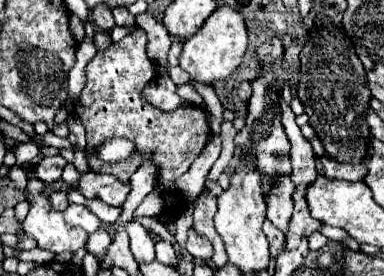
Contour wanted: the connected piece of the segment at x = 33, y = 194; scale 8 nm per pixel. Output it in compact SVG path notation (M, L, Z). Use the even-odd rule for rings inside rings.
M28 173L28 195L30 201L30 213L24 219L24 231L26 235L34 237L40 249L46 249L50 253L76 253L80 247L84 247L88 233L84 229L70 227L64 221L64 215L54 211L50 207L50 201L46 195L42 195L42 183Z

